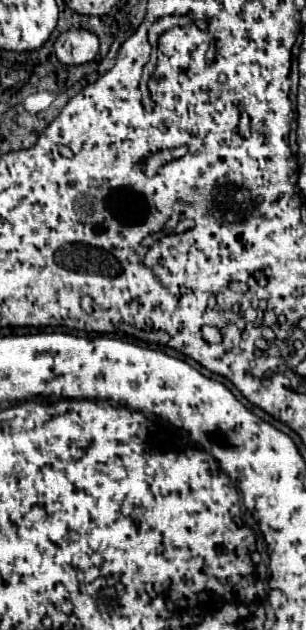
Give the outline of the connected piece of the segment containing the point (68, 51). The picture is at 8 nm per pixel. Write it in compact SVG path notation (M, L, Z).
M70 29L62 33L56 43L54 51L62 65L82 65L96 57L100 49L100 41L94 33L84 29Z

